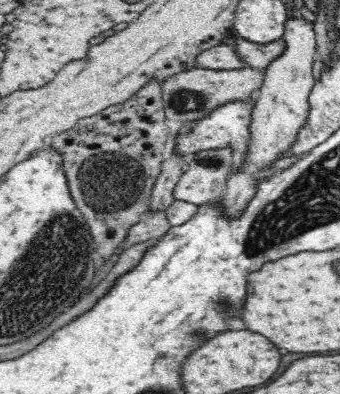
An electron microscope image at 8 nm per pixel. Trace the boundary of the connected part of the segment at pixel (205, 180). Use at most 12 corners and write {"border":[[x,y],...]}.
{"border":[[229,147],[195,153],[174,200],[217,202],[236,155]]}

